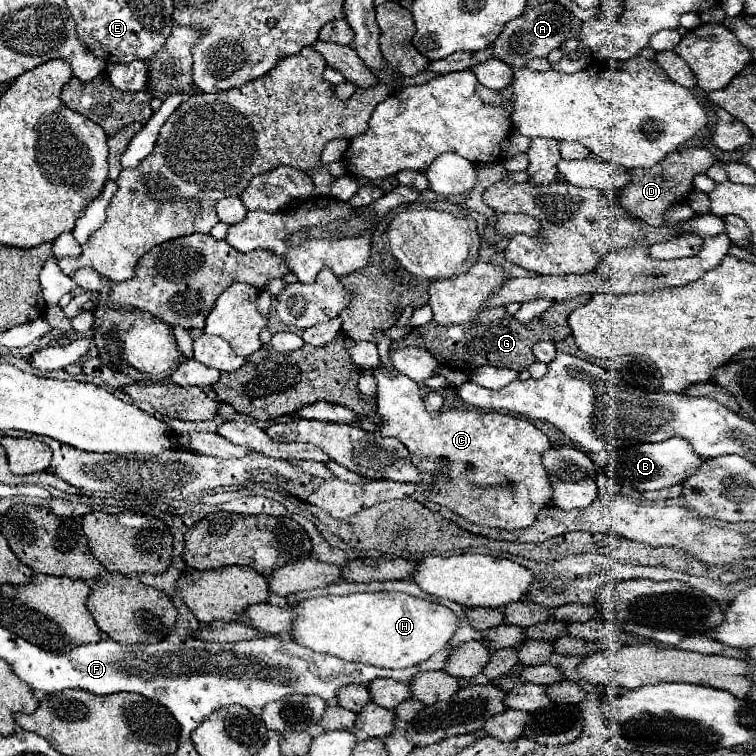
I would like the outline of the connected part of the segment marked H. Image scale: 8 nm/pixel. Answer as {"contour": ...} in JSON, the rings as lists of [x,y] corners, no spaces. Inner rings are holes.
{"contour":[[[351,593],[351,595],[325,595],[325,597],[309,597],[297,603],[293,607],[293,625],[291,625],[291,637],[317,653],[329,653],[337,655],[345,661],[357,661],[365,665],[375,667],[389,667],[389,669],[401,669],[419,665],[421,661],[429,659],[433,653],[441,651],[449,645],[451,635],[457,629],[457,617],[451,609],[429,603],[425,599],[417,599],[405,593]]]}

